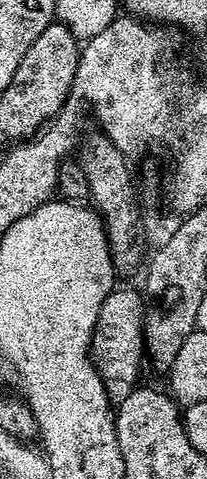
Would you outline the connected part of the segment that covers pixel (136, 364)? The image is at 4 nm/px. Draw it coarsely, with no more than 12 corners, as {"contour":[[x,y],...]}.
{"contour":[[115,287],[94,327],[102,379],[133,385],[147,363],[147,305]]}

